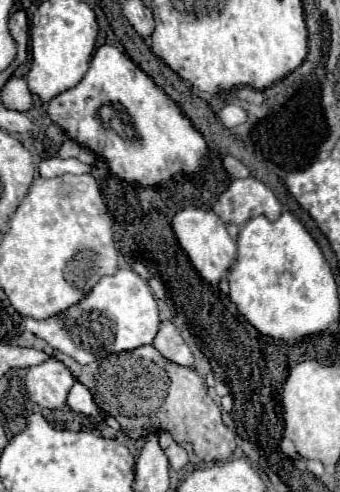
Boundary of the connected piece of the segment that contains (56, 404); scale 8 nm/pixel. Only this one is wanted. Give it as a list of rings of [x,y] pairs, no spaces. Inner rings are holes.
[[[49,358],[43,364],[27,368],[27,394],[31,400],[35,400],[41,408],[59,410],[67,402],[67,394],[75,384],[75,376],[69,372],[69,368]]]

